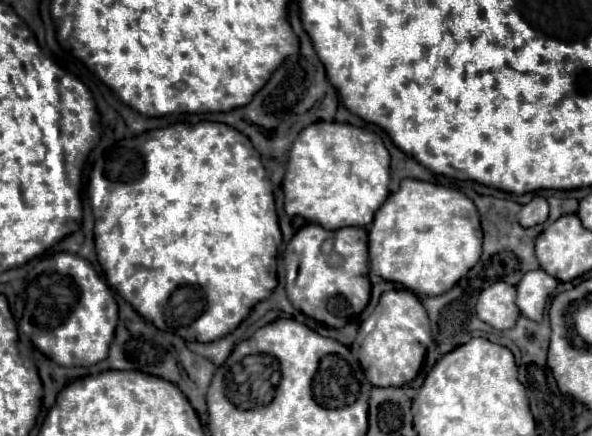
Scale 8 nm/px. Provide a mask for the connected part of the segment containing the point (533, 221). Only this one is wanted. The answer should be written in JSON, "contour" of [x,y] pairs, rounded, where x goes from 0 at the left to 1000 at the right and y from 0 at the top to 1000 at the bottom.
{"contour":[[[905,450],[899,463],[885,468],[882,482],[875,486],[875,509],[878,518],[889,518],[889,523],[922,509],[922,500],[926,500],[926,463],[916,450]]]}

